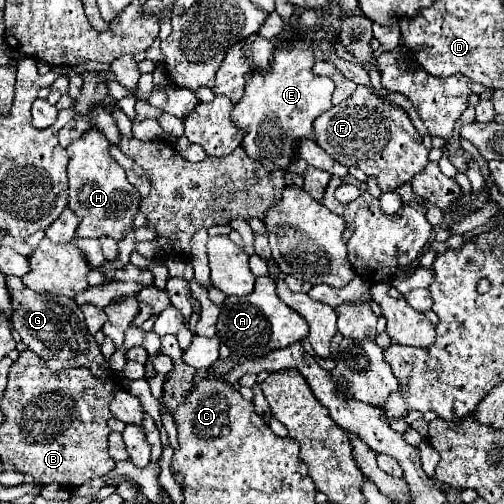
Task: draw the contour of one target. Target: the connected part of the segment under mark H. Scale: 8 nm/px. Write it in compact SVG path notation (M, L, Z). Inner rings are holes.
M92 128L86 136L74 140L66 150L70 154L68 162L68 180L70 180L70 196L68 208L80 216L80 224L76 228L76 238L102 238L110 236L114 240L122 240L134 226L132 220L140 206L140 194L136 186L126 180L122 166L110 156L108 140L98 130Z

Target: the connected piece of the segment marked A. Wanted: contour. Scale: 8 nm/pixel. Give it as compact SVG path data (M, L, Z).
M260 276L250 296L228 296L218 318L218 338L238 356L264 356L272 350L286 348L308 336L308 324L276 294L276 282L270 276Z

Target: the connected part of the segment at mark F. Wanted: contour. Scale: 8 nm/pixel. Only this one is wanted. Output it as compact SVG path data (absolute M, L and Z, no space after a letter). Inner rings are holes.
M358 86L348 100L332 106L314 120L314 132L320 148L324 148L342 166L360 168L366 176L378 182L382 192L396 190L410 182L412 176L422 172L428 164L428 150L408 114L400 106L376 96L368 86Z

